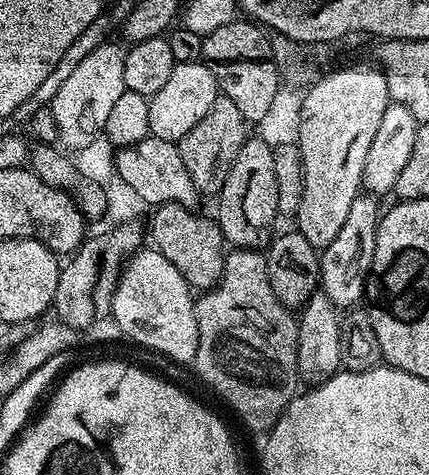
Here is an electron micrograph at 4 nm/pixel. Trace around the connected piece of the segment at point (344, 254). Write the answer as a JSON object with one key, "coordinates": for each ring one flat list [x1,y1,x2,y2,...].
{"coordinates":[[368,193,357,194,355,201,351,201,351,209,343,221,343,229,339,229,335,241,331,241,331,245,327,245,320,252,320,290,339,309,353,309,362,302,365,280,369,278,375,253,375,233,383,214,383,207,377,203,380,202]]}

